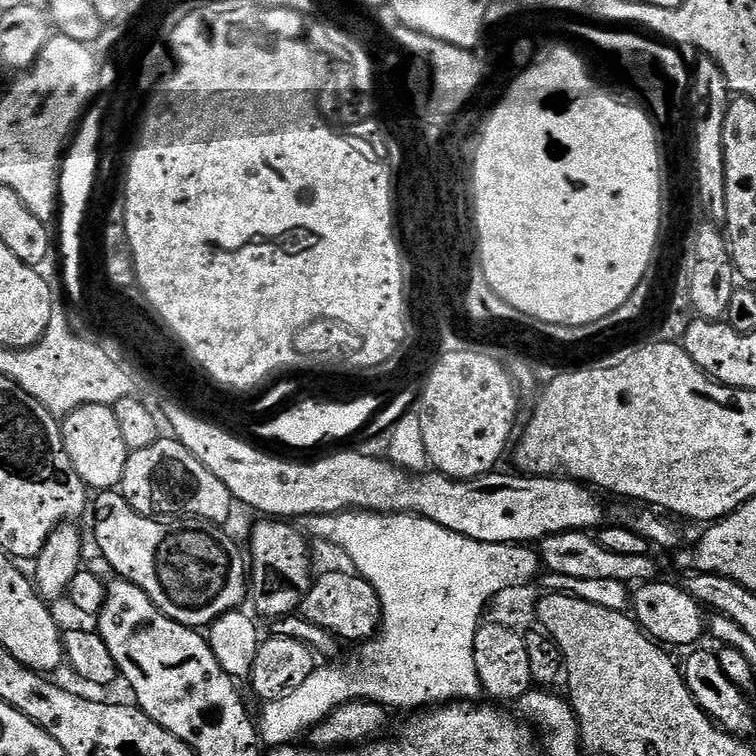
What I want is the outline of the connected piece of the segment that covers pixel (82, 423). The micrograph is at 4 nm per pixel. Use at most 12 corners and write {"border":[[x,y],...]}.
{"border":[[114,407],[62,420],[66,454],[92,490],[124,477],[128,447]]}

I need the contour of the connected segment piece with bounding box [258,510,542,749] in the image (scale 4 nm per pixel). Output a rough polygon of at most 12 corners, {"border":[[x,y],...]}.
{"border":[[406,512],[305,517],[382,606],[345,664],[267,701],[297,743],[336,708],[476,702],[475,634],[539,555]]}

